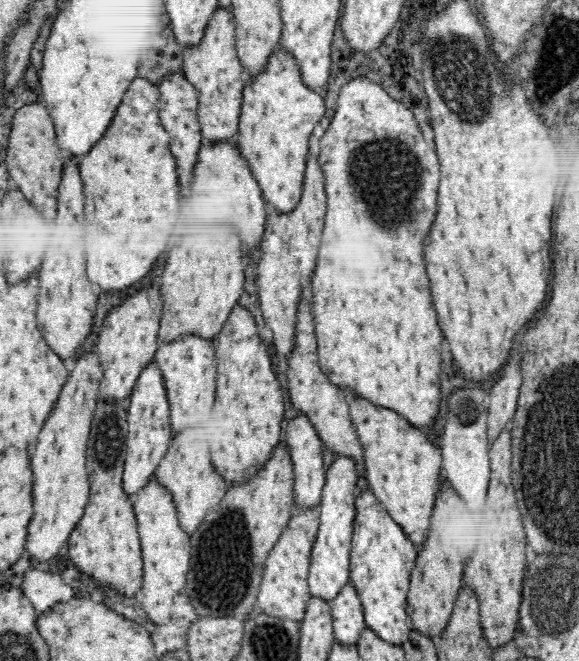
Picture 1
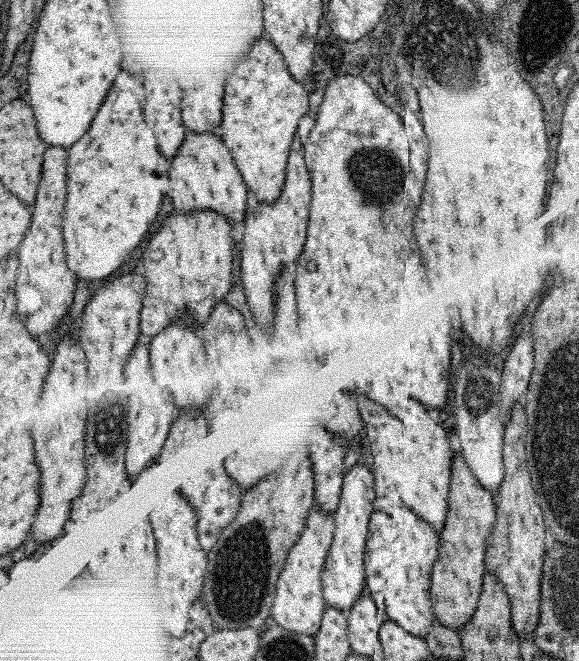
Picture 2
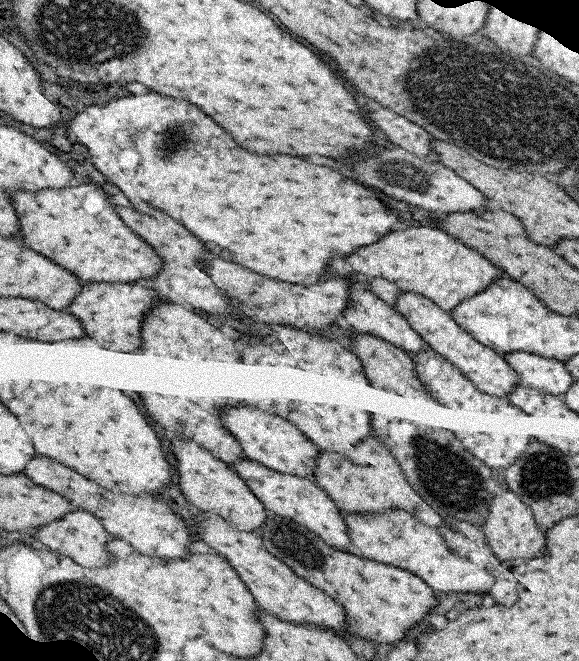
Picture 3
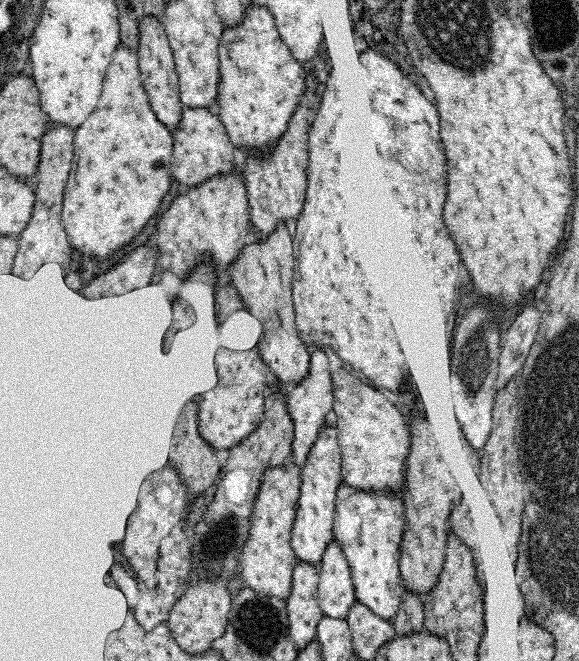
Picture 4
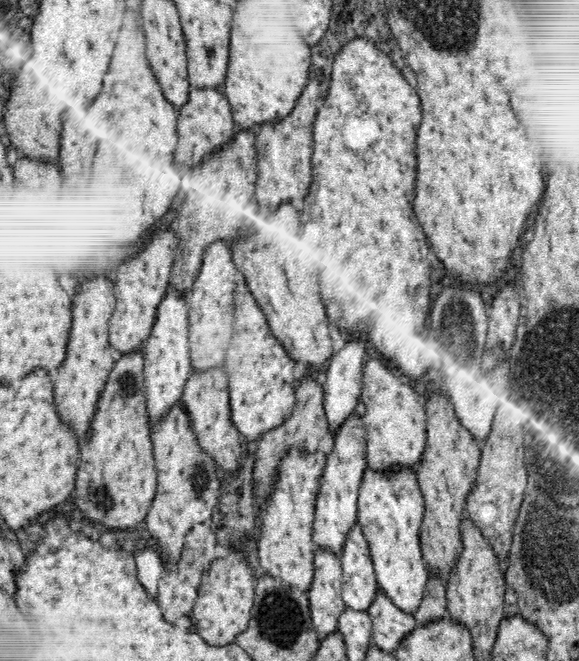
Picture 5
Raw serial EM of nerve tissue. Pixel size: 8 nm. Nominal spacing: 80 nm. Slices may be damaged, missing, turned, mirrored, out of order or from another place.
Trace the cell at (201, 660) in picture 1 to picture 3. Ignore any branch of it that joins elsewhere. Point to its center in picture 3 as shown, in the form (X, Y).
(508, 526)

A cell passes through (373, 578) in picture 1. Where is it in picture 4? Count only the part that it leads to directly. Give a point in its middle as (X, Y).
(368, 525)

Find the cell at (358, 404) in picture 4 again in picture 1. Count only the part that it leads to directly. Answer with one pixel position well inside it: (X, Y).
(404, 469)

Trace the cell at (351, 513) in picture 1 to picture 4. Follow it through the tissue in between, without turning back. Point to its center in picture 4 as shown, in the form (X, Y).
(312, 528)

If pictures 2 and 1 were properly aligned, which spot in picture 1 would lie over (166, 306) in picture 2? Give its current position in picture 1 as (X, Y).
(184, 304)

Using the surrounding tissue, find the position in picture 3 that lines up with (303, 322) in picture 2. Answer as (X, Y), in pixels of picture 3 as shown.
(278, 273)

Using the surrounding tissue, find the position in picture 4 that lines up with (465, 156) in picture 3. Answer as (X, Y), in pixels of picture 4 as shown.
(510, 430)

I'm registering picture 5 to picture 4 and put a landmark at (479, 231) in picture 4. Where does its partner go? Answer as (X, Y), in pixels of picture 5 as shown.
(449, 232)

